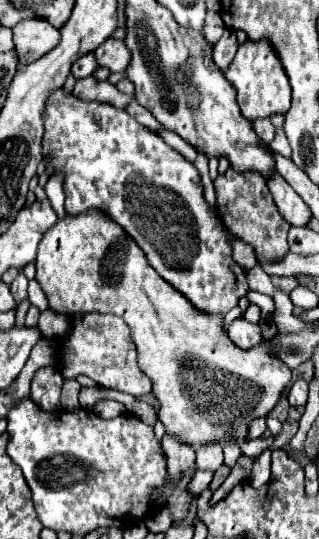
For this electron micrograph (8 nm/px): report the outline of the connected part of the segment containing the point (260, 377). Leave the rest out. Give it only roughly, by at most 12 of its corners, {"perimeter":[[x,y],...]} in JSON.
{"perimeter":[[101,211],[59,219],[51,311],[121,315],[167,433],[245,441],[291,369],[235,347]]}

